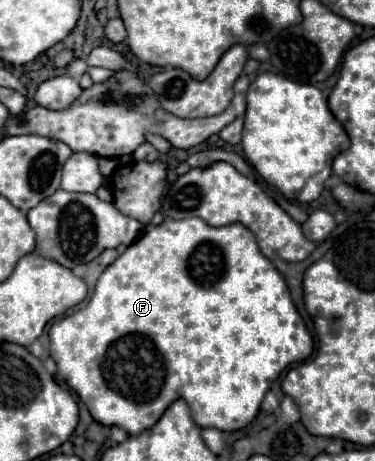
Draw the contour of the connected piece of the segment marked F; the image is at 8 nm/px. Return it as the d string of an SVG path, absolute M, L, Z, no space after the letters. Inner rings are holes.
M191 217L191 219L181 219L181 221L165 219L161 225L145 229L145 233L141 233L139 239L133 241L127 247L127 251L123 255L119 255L103 271L103 275L97 281L91 301L81 311L73 313L69 317L63 317L51 325L49 339L51 339L49 351L57 363L57 377L67 387L77 391L77 395L87 405L89 413L93 415L93 419L97 423L103 423L107 427L117 425L117 427L125 429L129 435L139 435L139 433L143 433L143 429L149 429L151 425L155 425L155 421L159 421L159 417L165 413L167 405L171 405L171 401L175 401L175 399L185 399L189 403L191 413L193 413L193 421L199 427L213 427L219 431L243 429L255 419L265 393L269 391L271 383L279 377L279 373L283 369L287 369L291 363L305 361L313 353L313 339L307 333L303 319L297 313L297 309L289 297L289 289L285 285L285 279L279 275L279 271L273 267L273 263L267 257L263 257L257 241L255 241L255 235L241 223L233 223L233 225L225 225L225 227L211 227L201 217Z

